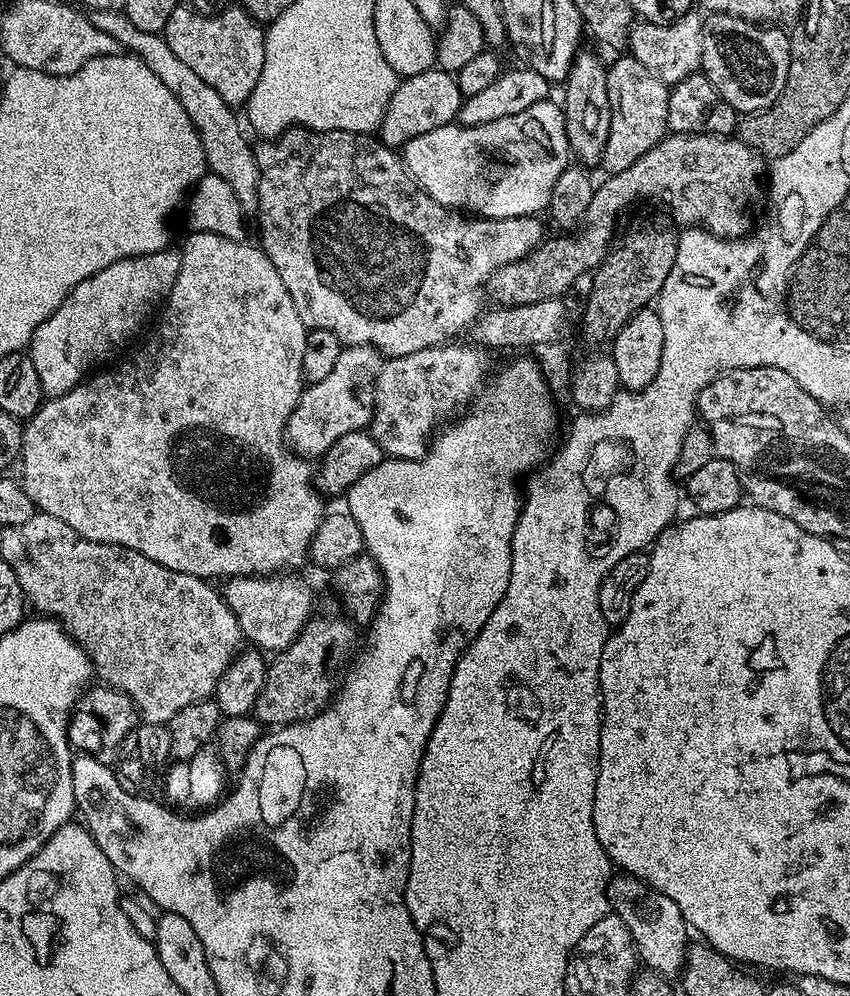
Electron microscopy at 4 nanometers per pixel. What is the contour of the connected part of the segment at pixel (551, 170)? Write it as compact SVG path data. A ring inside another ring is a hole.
M554 100L534 102L522 114L482 126L465 128L453 122L430 134L418 134L402 149L412 181L445 208L467 209L486 220L540 214L551 205L554 182L570 164L564 110Z

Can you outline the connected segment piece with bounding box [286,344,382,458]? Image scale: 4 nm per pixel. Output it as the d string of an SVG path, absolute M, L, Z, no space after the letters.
M357 344L345 346L342 354L338 354L338 363L332 367L330 375L327 378L322 378L322 382L308 384L304 391L301 392L298 402L288 419L288 427L286 429L288 447L297 456L319 458L323 456L326 450L330 450L330 446L334 446L334 442L338 438L342 438L342 434L350 434L351 432L367 429L372 423L373 405L369 401L367 404L360 397L360 388L371 389L375 385L376 375L380 373L381 363L382 353L377 348L358 346Z

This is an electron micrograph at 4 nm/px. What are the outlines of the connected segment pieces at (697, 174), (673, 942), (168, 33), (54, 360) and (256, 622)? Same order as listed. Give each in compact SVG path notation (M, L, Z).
M677 132L675 134L665 135L664 139L659 140L650 150L646 150L646 154L642 154L642 158L638 158L638 162L634 162L634 166L626 166L626 170L621 172L611 173L607 178L595 185L592 189L592 197L590 198L590 206L586 206L586 214L580 219L578 227L571 234L556 234L553 238L545 239L543 244L539 244L534 251L528 256L523 256L520 260L510 262L506 266L502 266L492 276L490 281L490 289L496 295L495 303L500 306L507 306L509 304L529 304L530 302L542 302L543 300L555 300L565 295L564 291L575 282L579 276L587 277L589 274L596 271L600 267L606 257L608 257L610 249L614 244L614 237L617 235L616 223L620 220L620 212L624 212L636 199L640 200L657 200L660 204L665 204L668 207L668 212L674 219L680 223L680 226L699 226L706 232L711 232L712 235L721 238L739 238L749 235L750 229L753 227L752 220L748 217L748 211L752 208L752 203L756 200L756 195L761 195L762 192L762 177L766 172L765 157L753 152L749 144L744 143L739 138L733 138L728 134L709 134L707 132Z
M621 872L613 875L608 884L608 901L613 913L622 918L623 924L630 930L639 961L649 971L657 972L665 978L677 977L684 969L685 954L690 943L690 929L678 906L666 894Z
M177 6L170 14L170 22L166 22L162 35L170 50L174 50L174 54L178 54L178 58L198 74L198 78L214 86L227 104L247 105L254 94L254 86L258 86L262 62L266 58L266 32L260 21L239 6L229 6L211 14Z
M169 246L154 254L119 260L78 282L62 306L32 335L30 355L45 397L66 394L100 366L95 364L114 355L143 326L144 319L161 307L174 286L174 278L178 278L179 269L179 251Z
M296 574L266 576L233 576L222 588L222 599L238 618L241 637L249 645L268 654L280 652L296 640L296 636L313 615L312 588Z

